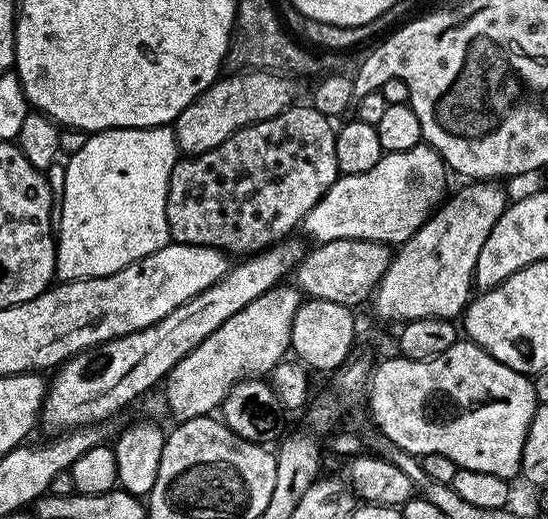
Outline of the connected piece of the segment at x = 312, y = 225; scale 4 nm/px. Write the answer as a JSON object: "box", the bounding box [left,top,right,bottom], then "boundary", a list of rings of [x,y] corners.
{"box":[300,143,447,246],"boundary":[[[429,143],[412,146],[412,150],[385,153],[380,162],[376,162],[372,170],[364,170],[364,174],[339,175],[324,198],[308,210],[300,225],[301,231],[306,231],[315,245],[337,240],[371,240],[400,246],[408,242],[443,203],[447,195],[446,176],[445,162]]]}

